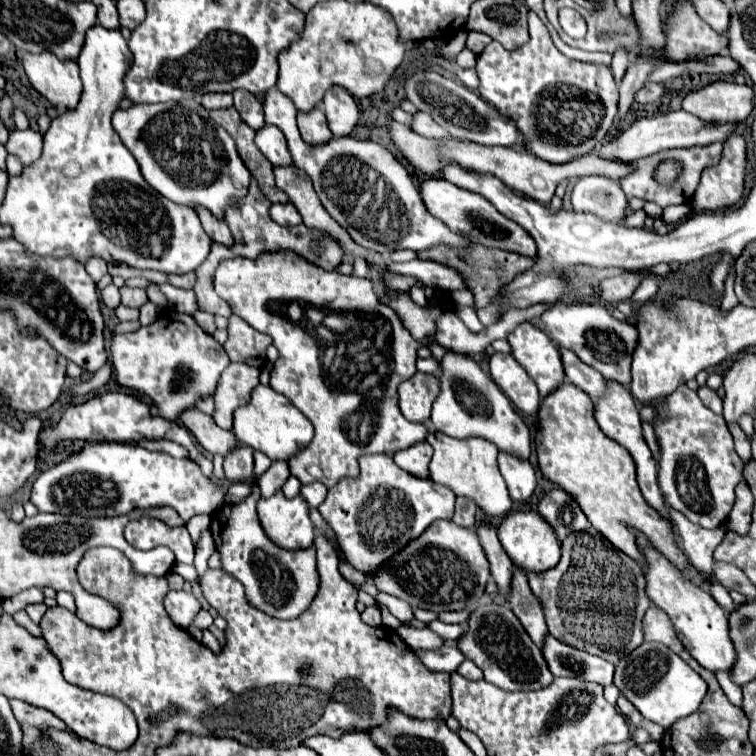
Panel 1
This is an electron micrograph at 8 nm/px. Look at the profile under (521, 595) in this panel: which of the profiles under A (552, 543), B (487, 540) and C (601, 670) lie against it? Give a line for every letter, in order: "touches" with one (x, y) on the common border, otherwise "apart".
A: touches (520, 568)
B: touches (510, 578)
C: touches (543, 641)

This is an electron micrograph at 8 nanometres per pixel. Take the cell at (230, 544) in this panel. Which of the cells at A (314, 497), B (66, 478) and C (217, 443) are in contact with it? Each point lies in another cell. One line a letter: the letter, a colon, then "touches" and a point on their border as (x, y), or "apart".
A: apart
B: touches (217, 508)
C: apart

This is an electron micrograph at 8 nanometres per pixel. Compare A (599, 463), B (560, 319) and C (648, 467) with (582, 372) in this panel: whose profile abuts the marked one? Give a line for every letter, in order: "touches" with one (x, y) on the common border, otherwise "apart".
A: touches (579, 388)
B: touches (584, 363)
C: touches (604, 392)

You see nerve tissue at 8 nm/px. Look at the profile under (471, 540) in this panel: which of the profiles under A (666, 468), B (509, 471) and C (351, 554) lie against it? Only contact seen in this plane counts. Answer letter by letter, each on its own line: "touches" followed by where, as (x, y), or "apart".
A: apart
B: apart
C: touches (406, 545)

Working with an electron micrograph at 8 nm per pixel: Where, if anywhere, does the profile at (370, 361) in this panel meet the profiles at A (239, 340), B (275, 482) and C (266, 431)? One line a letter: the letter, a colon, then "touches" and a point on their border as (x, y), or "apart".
A: touches (253, 327)
B: touches (288, 467)
C: touches (301, 413)

